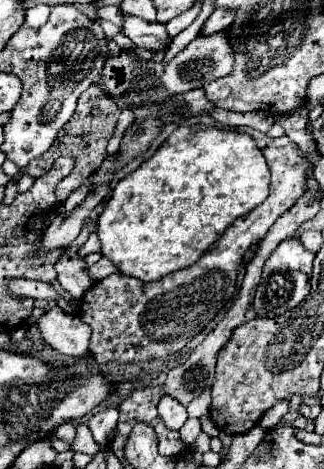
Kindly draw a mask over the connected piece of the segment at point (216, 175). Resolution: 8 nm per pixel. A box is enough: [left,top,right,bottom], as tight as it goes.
[96,126,270,281]

